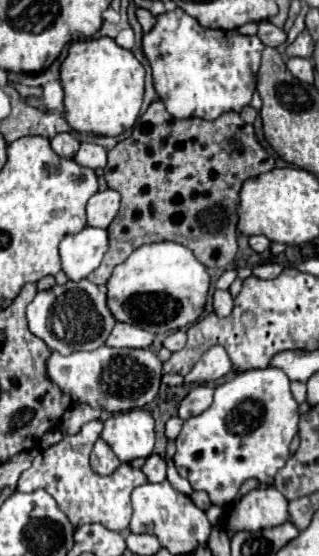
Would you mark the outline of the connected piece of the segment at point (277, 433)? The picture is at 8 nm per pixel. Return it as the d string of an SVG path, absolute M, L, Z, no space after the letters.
M278 368L248 370L216 386L212 406L184 422L178 434L178 474L188 478L194 490L204 490L212 504L228 506L238 496L244 480L258 478L272 484L274 474L290 458L288 446L298 434L298 402L290 390L290 378Z

